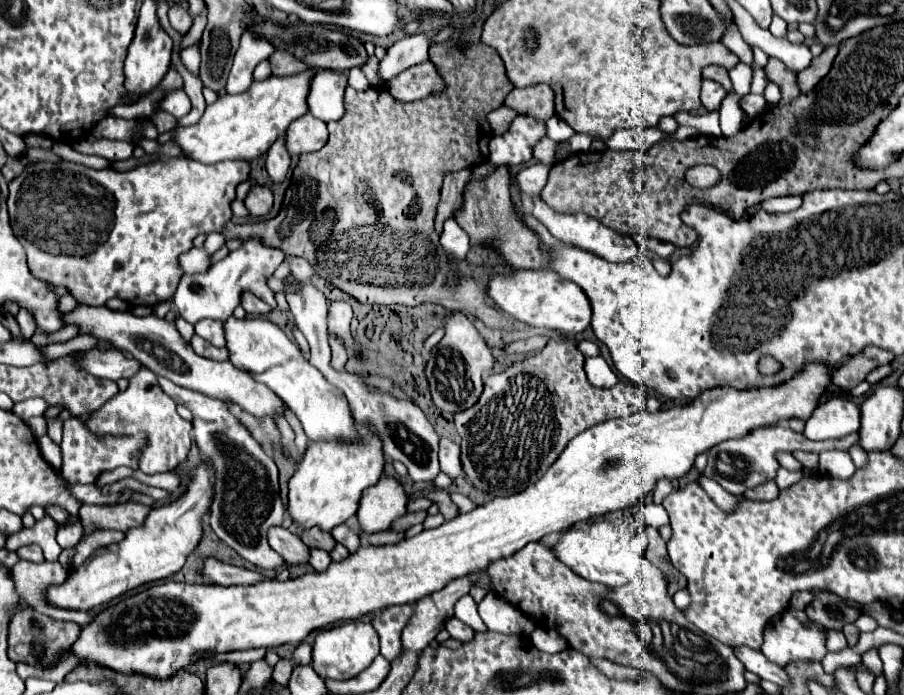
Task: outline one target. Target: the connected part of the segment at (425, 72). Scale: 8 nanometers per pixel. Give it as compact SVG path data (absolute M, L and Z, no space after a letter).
M420 63L410 69L404 69L396 77L388 79L388 91L402 101L414 101L440 93L444 89L442 78L430 63Z

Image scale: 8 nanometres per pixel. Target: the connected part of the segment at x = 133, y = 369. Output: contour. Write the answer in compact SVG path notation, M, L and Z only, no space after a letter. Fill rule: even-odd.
M86 351L82 357L82 365L84 369L88 369L88 373L96 375L96 377L106 377L106 379L120 379L120 377L134 377L142 363L136 359L128 359L124 357L124 353L120 351Z

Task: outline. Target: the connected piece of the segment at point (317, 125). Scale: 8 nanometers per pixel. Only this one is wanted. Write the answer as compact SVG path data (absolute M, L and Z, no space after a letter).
M310 113L298 117L292 121L292 125L286 131L286 149L290 155L310 153L324 147L328 141L326 123L312 117Z

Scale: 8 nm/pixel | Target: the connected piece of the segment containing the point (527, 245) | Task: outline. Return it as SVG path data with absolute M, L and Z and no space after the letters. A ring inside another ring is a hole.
M498 165L484 179L468 181L462 195L462 205L460 209L456 209L454 221L470 235L470 241L474 245L490 243L496 249L500 249L500 253L512 263L514 269L544 269L550 265L550 257L548 253L544 253L538 235L532 233L532 229L526 227L526 223L514 211L510 203L508 185L510 175L506 171L506 165Z

